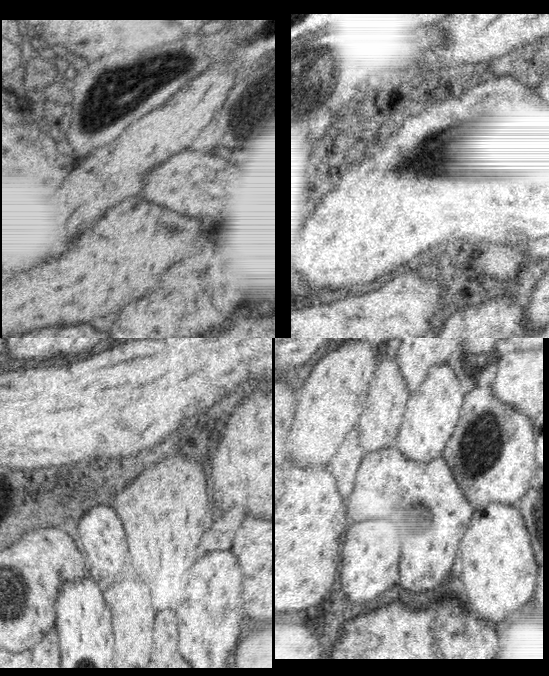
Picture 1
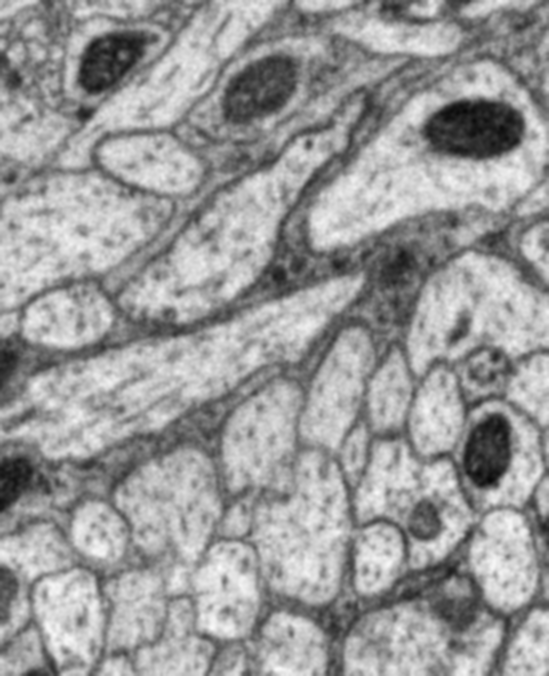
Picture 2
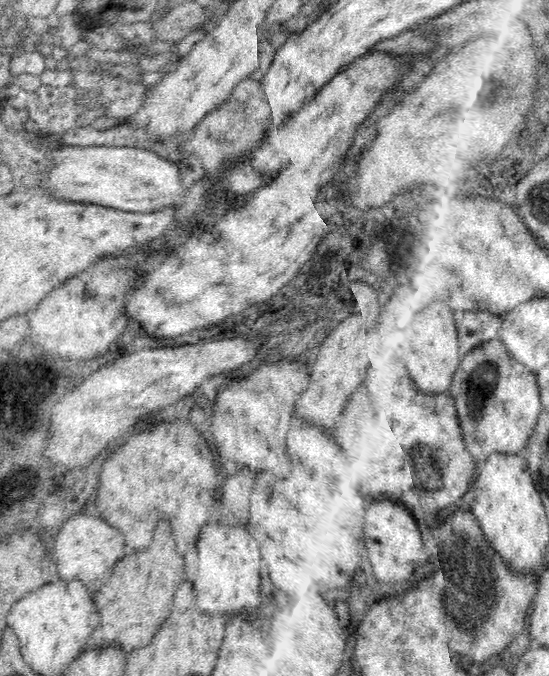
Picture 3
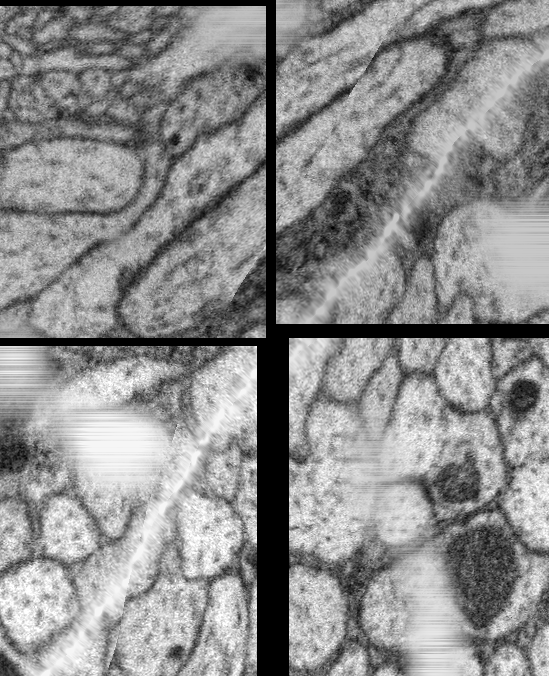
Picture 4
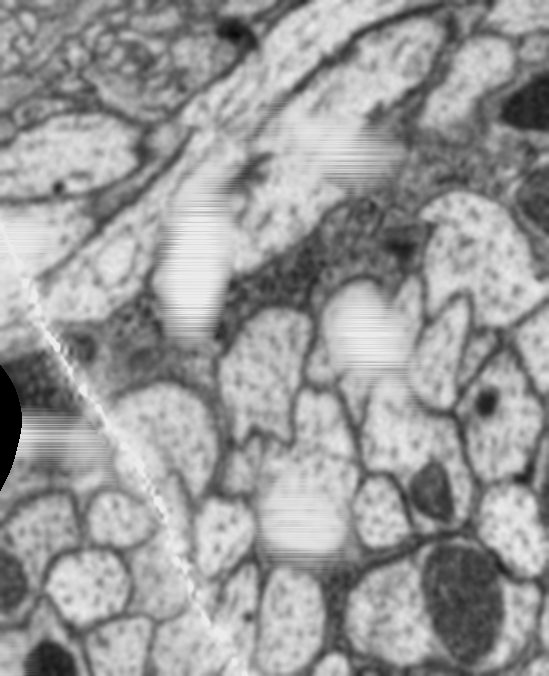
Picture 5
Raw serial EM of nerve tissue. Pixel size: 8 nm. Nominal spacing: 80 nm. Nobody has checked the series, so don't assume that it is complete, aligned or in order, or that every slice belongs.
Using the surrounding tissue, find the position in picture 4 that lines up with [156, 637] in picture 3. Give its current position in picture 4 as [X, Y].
[147, 605]

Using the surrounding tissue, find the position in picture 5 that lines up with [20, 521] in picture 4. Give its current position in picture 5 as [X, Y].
[66, 523]

